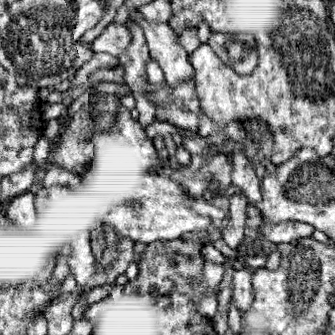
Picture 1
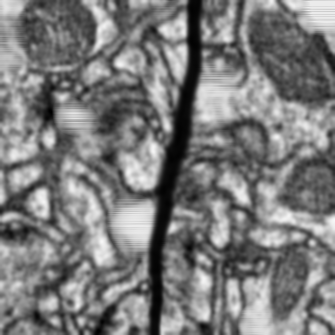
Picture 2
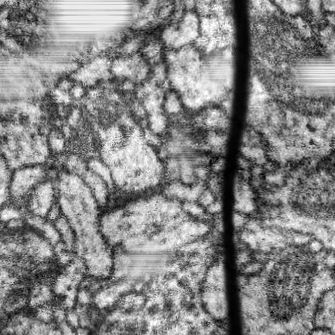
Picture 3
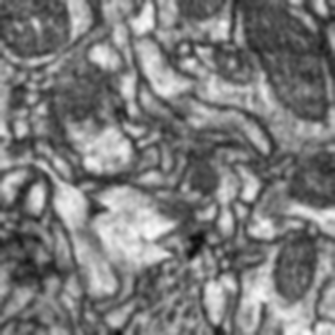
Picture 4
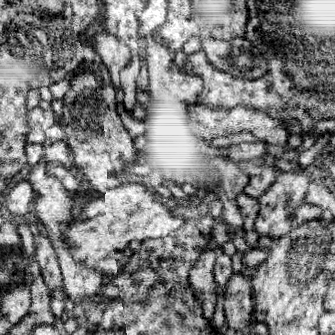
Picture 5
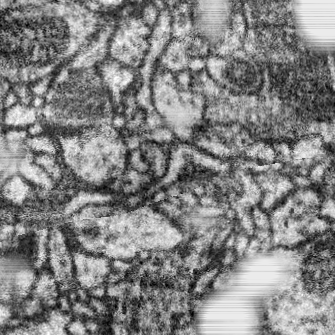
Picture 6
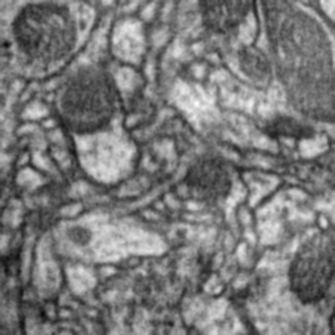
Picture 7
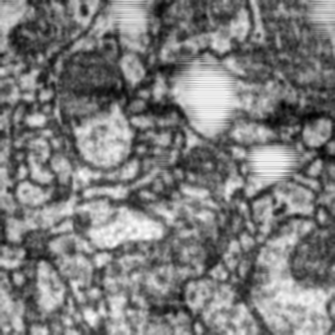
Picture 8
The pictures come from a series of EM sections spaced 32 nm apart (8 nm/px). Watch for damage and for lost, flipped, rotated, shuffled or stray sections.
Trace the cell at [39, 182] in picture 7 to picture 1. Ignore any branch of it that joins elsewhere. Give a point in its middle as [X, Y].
[20, 212]

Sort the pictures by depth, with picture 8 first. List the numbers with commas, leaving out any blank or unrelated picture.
8, 7, 6, 5, 4, 3, 2, 1

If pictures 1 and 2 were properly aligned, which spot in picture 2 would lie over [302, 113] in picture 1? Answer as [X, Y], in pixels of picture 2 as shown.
[297, 111]

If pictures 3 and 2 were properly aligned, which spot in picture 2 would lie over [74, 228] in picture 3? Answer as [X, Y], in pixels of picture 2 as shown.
[78, 229]

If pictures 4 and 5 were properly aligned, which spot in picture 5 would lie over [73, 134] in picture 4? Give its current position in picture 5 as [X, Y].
[84, 155]

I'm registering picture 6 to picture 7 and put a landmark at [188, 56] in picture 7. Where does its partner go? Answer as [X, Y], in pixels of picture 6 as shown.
[178, 65]

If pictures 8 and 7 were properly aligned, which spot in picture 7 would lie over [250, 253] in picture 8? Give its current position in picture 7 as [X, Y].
[247, 266]

